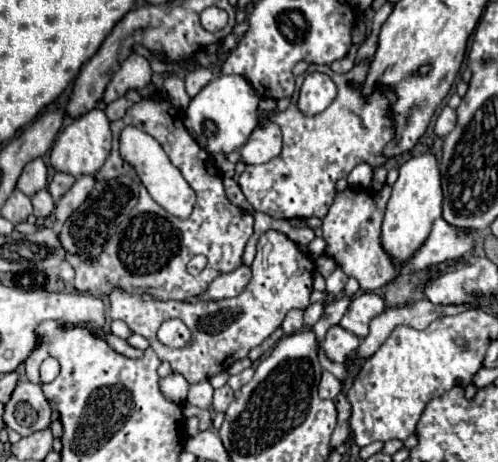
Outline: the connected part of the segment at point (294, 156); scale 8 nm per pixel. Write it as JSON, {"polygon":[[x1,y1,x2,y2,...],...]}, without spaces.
{"polygon":[[370,59,356,63,354,69,344,75,338,75,328,65,310,64,304,77,320,71,329,75,340,87,332,105,314,117,302,115,297,106,300,91,297,77,288,109,266,115,280,125,284,147,278,157,264,165,246,165,246,171,238,179,238,185,254,211,268,213,276,219,324,219,334,201,336,183,342,177,348,177,348,173,360,163,368,163,376,169,388,161,384,147,394,139,396,123,390,111,388,95,382,89,374,89,370,95,362,93,368,69]]}

